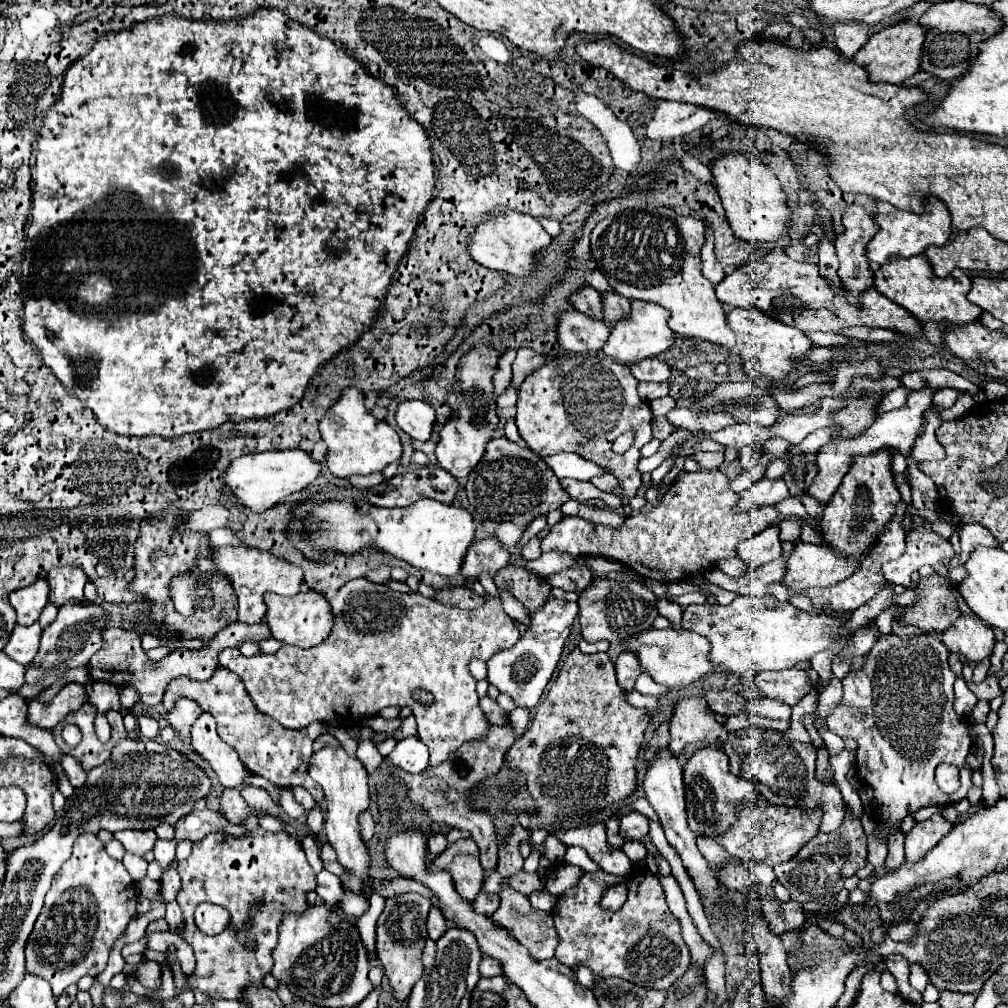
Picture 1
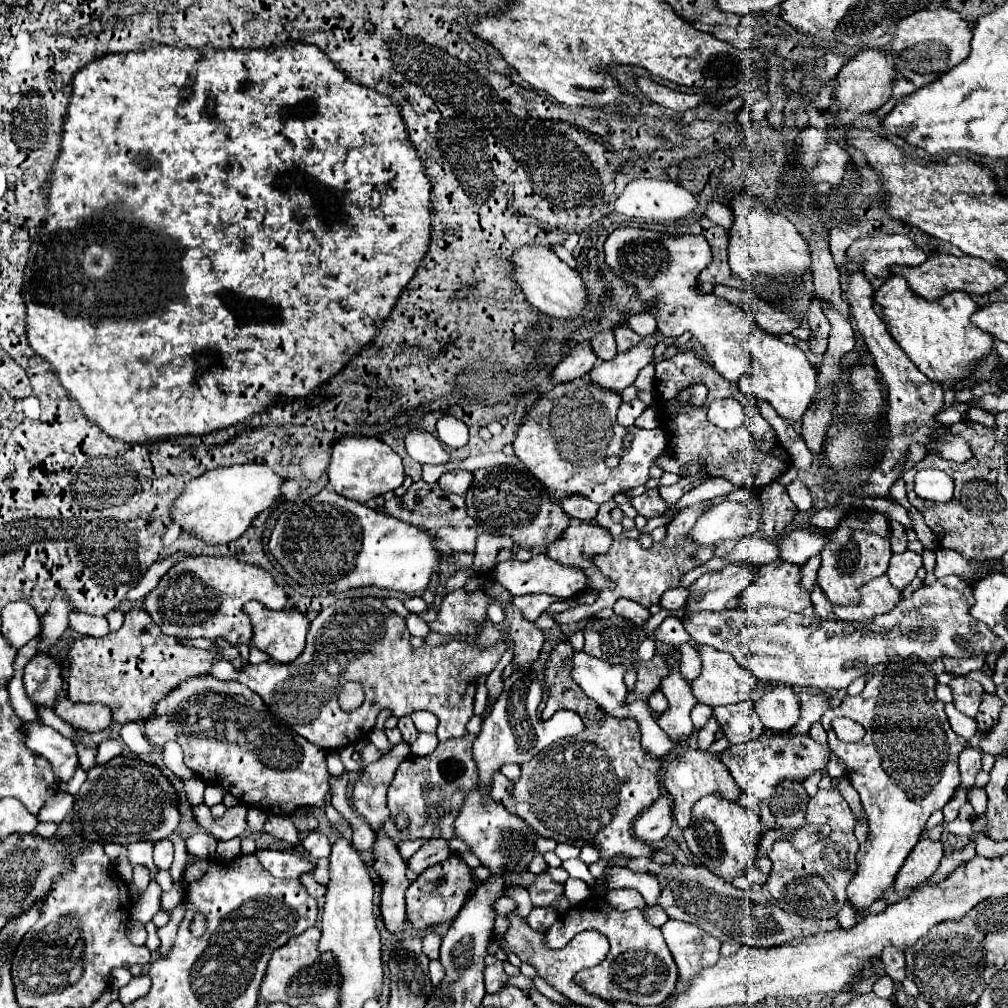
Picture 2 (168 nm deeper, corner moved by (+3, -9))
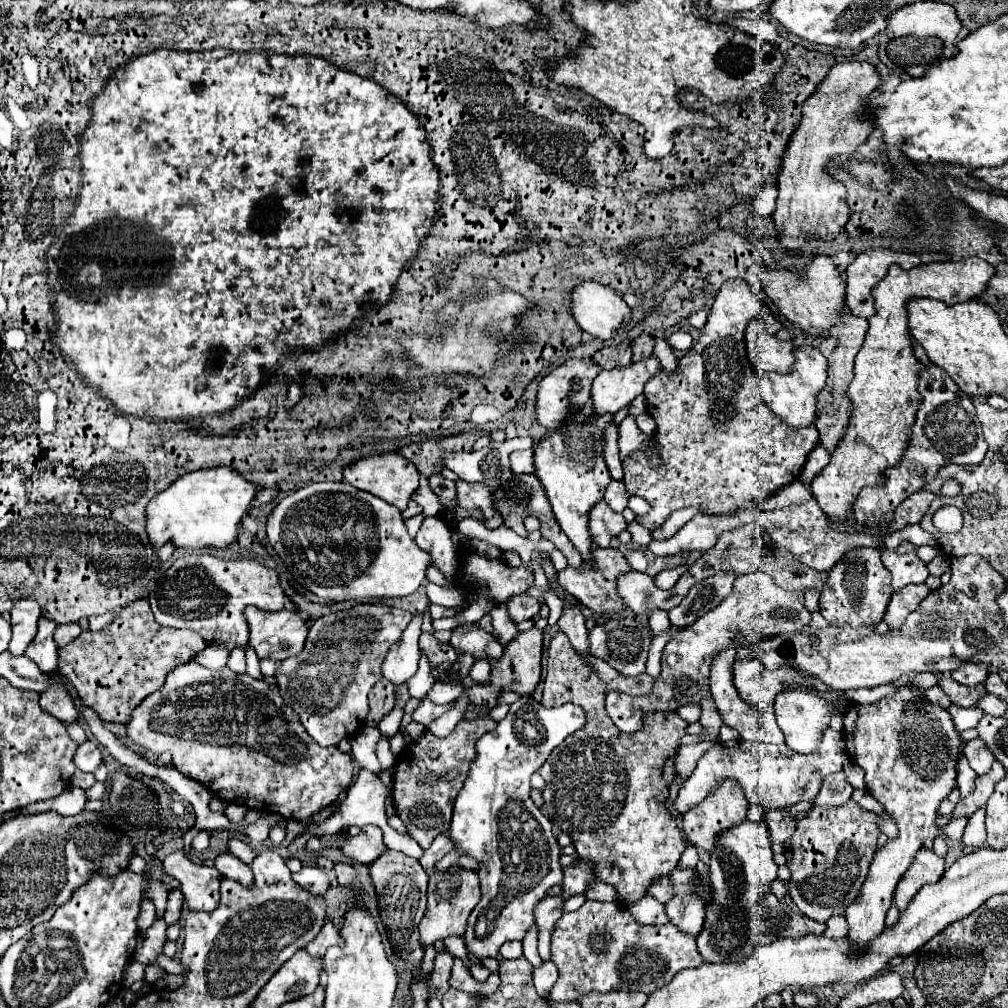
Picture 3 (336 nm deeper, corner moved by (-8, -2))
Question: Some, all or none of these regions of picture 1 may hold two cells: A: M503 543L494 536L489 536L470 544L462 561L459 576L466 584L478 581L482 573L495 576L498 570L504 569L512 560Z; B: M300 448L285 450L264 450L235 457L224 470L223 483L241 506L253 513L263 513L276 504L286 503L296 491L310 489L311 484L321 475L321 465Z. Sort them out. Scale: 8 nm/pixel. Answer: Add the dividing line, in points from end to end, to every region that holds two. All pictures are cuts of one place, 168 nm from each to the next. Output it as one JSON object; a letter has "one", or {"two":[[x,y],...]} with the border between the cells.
{"A":"one","B":"one"}

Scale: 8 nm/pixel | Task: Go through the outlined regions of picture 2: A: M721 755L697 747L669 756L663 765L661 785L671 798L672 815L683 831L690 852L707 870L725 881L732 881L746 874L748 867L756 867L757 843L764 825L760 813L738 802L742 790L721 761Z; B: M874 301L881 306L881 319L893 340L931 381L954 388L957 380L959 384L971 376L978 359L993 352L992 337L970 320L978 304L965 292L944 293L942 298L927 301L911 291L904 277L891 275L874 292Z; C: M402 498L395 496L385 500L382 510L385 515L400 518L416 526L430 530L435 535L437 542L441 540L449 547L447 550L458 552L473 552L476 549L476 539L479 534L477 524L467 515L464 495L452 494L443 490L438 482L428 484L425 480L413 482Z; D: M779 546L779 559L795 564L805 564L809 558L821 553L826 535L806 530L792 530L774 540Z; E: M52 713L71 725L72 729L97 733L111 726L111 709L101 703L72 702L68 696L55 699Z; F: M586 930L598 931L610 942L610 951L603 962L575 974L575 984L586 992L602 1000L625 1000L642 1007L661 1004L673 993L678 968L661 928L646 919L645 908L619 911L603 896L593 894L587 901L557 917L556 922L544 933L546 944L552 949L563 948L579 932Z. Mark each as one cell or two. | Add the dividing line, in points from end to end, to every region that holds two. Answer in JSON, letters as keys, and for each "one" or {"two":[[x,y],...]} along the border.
{"A":{"two":[[737,801],[728,799],[717,792],[704,795],[691,807],[688,824],[682,829]]},"B":"one","C":"one","D":"one","E":"one","F":"one"}

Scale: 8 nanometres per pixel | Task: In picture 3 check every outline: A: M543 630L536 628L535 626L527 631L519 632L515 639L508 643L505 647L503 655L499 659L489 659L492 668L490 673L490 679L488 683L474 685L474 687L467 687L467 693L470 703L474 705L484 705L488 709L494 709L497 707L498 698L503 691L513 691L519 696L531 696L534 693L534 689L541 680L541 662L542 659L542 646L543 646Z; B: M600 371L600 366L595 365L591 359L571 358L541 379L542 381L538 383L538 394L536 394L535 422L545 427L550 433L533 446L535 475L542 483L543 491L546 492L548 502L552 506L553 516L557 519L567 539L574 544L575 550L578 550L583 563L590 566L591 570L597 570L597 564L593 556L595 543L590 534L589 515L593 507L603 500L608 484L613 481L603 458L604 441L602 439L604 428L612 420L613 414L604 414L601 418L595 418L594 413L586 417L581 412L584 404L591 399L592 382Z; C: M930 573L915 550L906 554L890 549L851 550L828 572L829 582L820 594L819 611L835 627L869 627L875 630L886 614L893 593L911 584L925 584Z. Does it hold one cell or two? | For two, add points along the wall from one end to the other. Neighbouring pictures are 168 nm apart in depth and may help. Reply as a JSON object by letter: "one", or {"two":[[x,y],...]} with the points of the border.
{"A":"one","B":{"two":[[580,410],[577,409],[550,433]]},"C":{"two":[[882,549],[880,560],[890,576],[888,584],[893,592]]}}

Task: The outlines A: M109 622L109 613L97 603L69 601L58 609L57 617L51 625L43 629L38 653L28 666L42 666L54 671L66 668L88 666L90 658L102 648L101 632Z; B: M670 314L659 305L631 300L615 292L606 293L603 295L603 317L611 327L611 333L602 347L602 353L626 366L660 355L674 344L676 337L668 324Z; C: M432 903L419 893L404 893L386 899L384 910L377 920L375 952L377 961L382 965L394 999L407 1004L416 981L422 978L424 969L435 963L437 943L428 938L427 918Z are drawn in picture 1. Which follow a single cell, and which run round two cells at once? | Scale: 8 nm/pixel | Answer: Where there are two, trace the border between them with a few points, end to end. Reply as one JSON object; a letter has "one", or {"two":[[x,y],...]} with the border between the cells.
{"A":"one","B":{"two":[[631,300],[629,315],[623,320],[618,320],[612,328]]},"C":{"two":[[427,937],[421,955],[421,962],[425,967]]}}

